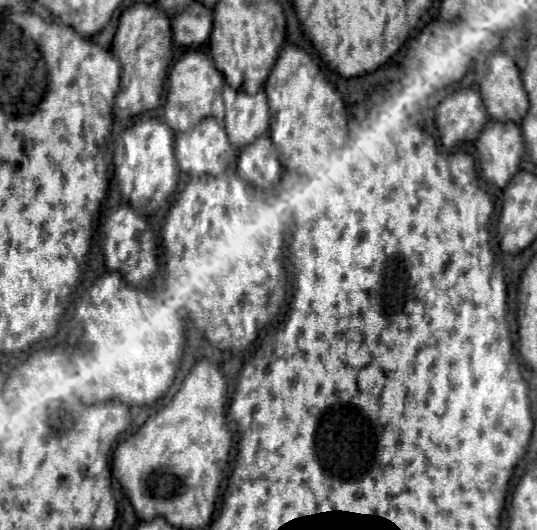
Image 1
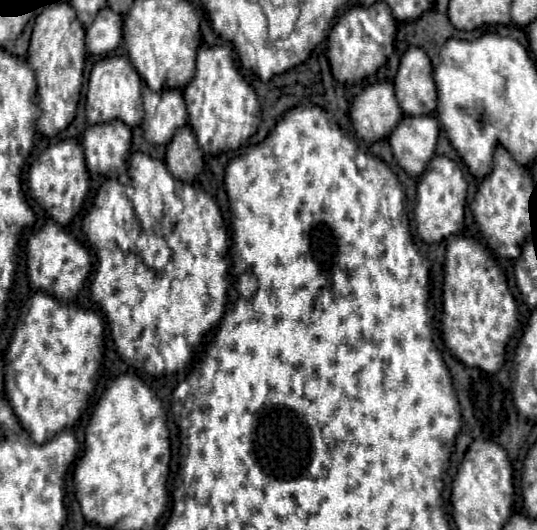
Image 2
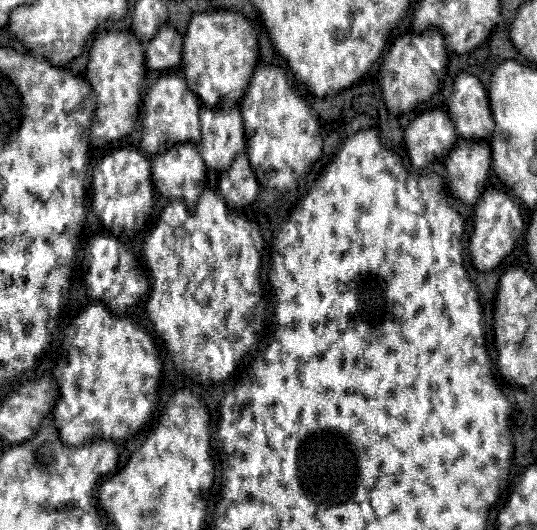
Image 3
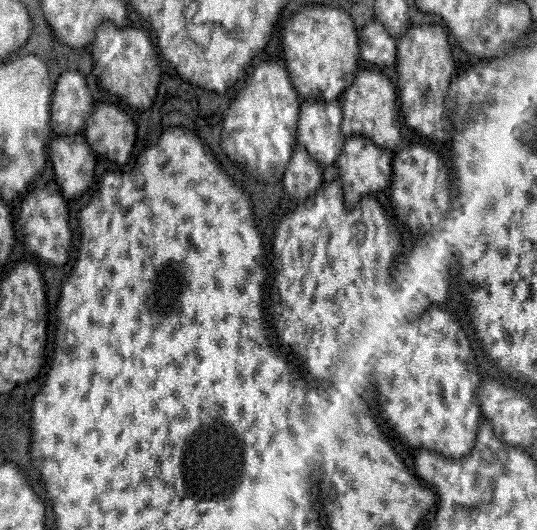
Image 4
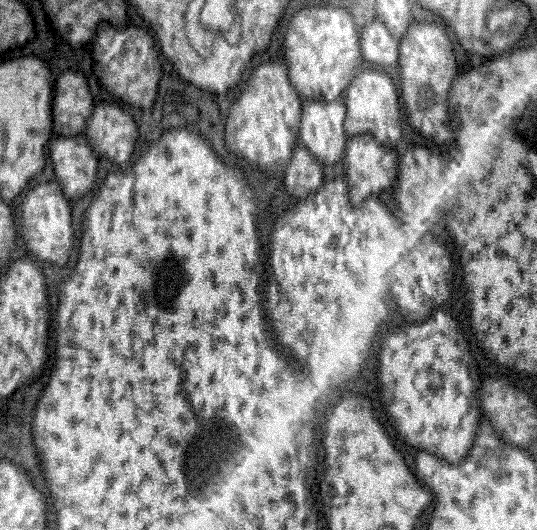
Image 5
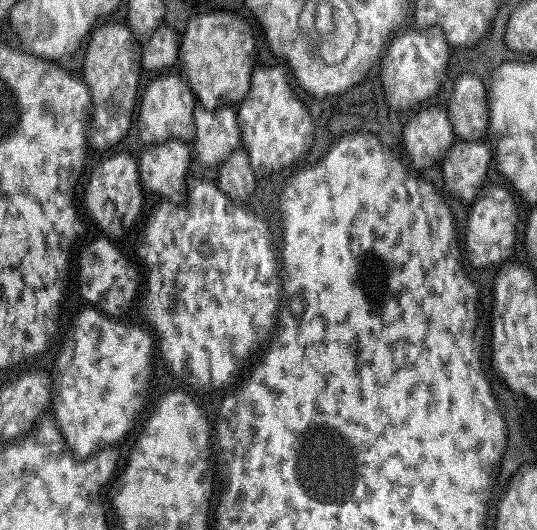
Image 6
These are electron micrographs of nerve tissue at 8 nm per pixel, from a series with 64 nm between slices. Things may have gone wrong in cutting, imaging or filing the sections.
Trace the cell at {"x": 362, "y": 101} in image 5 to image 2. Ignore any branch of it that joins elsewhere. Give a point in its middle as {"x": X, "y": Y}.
{"x": 115, "y": 89}

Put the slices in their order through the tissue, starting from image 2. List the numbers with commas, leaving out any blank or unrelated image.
2, 6, 5, 4, 3, 1

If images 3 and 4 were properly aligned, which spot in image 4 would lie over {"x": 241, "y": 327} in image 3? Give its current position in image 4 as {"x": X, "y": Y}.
{"x": 298, "y": 322}

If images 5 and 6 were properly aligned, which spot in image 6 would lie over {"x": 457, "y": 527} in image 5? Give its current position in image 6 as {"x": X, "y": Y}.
{"x": 75, "y": 522}

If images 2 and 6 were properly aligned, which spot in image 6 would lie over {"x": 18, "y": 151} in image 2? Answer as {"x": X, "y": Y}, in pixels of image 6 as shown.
{"x": 70, "y": 166}

